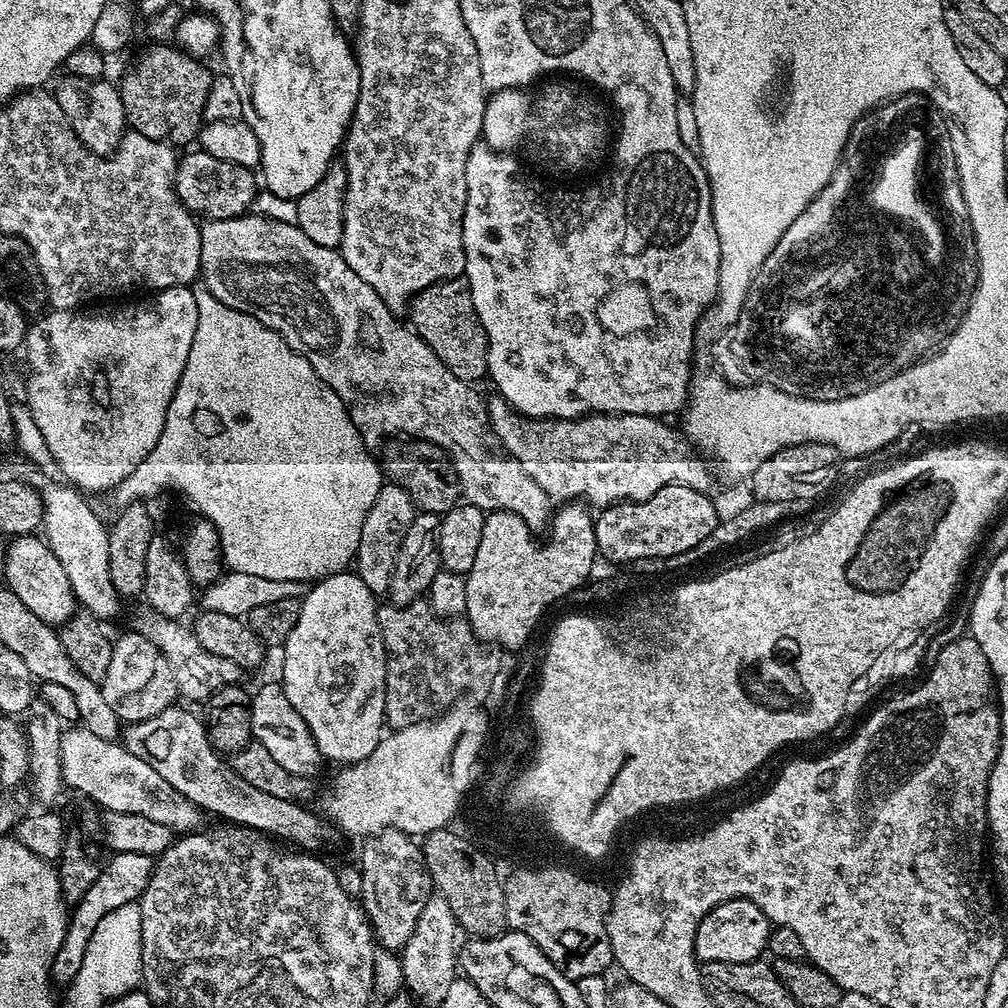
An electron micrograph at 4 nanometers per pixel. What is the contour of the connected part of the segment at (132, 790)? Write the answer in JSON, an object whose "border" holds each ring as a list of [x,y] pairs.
{"border":[[[83,726],[69,727],[63,733],[61,774],[69,789],[89,796],[94,803],[101,804],[104,812],[142,814],[142,818],[162,822],[162,826],[176,834],[192,834],[206,819],[201,808],[170,786],[150,763],[135,757],[123,743],[98,738],[98,734],[90,734]]]}

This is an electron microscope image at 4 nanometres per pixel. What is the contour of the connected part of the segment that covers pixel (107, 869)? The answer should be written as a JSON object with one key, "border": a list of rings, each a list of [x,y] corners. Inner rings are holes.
{"border":[[[117,852],[109,855],[106,866],[102,870],[102,874],[98,874],[94,886],[90,886],[90,890],[86,890],[86,894],[71,909],[68,929],[64,931],[62,938],[62,946],[58,946],[58,954],[54,954],[53,985],[67,986],[71,984],[72,979],[78,974],[78,970],[82,970],[82,958],[86,958],[86,946],[90,946],[90,938],[94,934],[98,922],[102,922],[102,918],[106,918],[106,914],[110,914],[110,910],[118,910],[118,906],[137,903],[150,882],[153,867],[153,857],[146,854]]]}

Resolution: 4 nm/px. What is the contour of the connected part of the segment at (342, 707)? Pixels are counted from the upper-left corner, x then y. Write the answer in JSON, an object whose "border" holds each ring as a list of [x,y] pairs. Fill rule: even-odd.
{"border":[[[345,570],[315,581],[300,600],[300,613],[290,638],[282,646],[284,680],[282,687],[290,706],[302,714],[302,722],[310,726],[310,734],[325,761],[347,766],[365,760],[380,745],[386,728],[384,703],[386,694],[386,650],[378,626],[378,600],[366,582],[355,571]]]}

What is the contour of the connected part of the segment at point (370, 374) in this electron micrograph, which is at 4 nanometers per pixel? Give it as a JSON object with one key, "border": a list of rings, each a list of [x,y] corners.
{"border":[[[245,214],[234,218],[226,218],[225,220],[204,220],[199,227],[201,232],[199,279],[202,281],[203,288],[210,294],[214,294],[214,298],[218,298],[218,302],[222,302],[239,312],[248,312],[254,318],[258,318],[258,322],[262,322],[262,326],[270,326],[270,330],[277,332],[295,352],[302,354],[306,358],[306,362],[310,362],[310,366],[314,366],[318,378],[322,378],[322,382],[326,382],[326,386],[330,386],[330,390],[334,390],[334,394],[338,394],[338,398],[342,398],[342,402],[348,408],[350,418],[364,438],[365,445],[383,445],[385,441],[397,434],[403,434],[411,439],[429,440],[432,444],[438,445],[447,454],[448,459],[452,461],[454,470],[460,479],[460,490],[463,499],[467,503],[478,506],[485,514],[490,512],[516,514],[522,518],[522,522],[526,522],[526,526],[534,534],[543,533],[549,527],[554,515],[552,497],[548,496],[546,490],[542,490],[542,486],[538,486],[538,482],[534,482],[522,470],[522,466],[513,456],[507,454],[496,456],[497,449],[495,447],[492,449],[488,445],[490,425],[485,397],[480,397],[475,392],[477,389],[473,385],[454,378],[454,374],[450,374],[450,370],[446,370],[446,366],[440,361],[438,354],[434,354],[434,350],[430,350],[430,346],[426,346],[424,339],[417,336],[411,327],[405,326],[403,328],[396,321],[399,320],[397,313],[391,312],[386,306],[386,302],[382,302],[382,298],[378,298],[378,294],[374,294],[374,290],[370,286],[366,286],[366,282],[362,282],[362,278],[358,278],[358,274],[354,274],[354,270],[350,270],[350,266],[346,266],[346,262],[340,257],[337,249],[318,246],[314,242],[310,242],[310,238],[306,238],[306,234],[302,234],[302,230],[296,227],[295,224],[286,224],[283,220],[269,220],[267,216],[259,214]]]}

